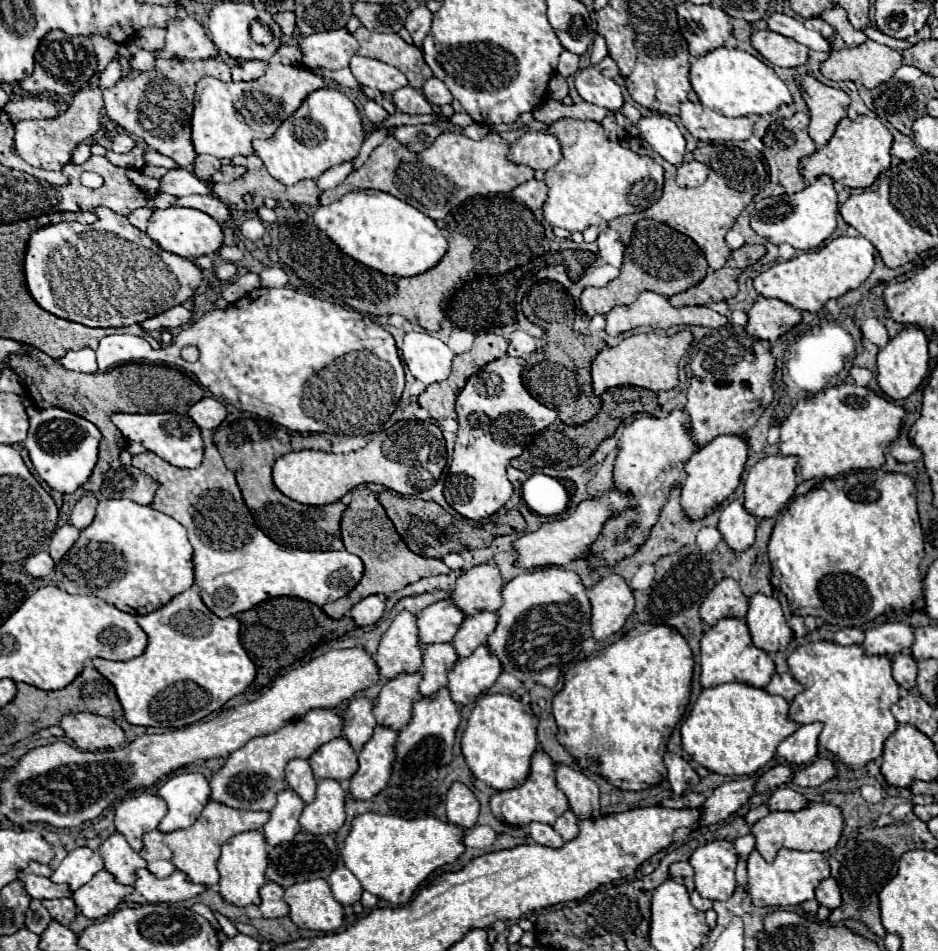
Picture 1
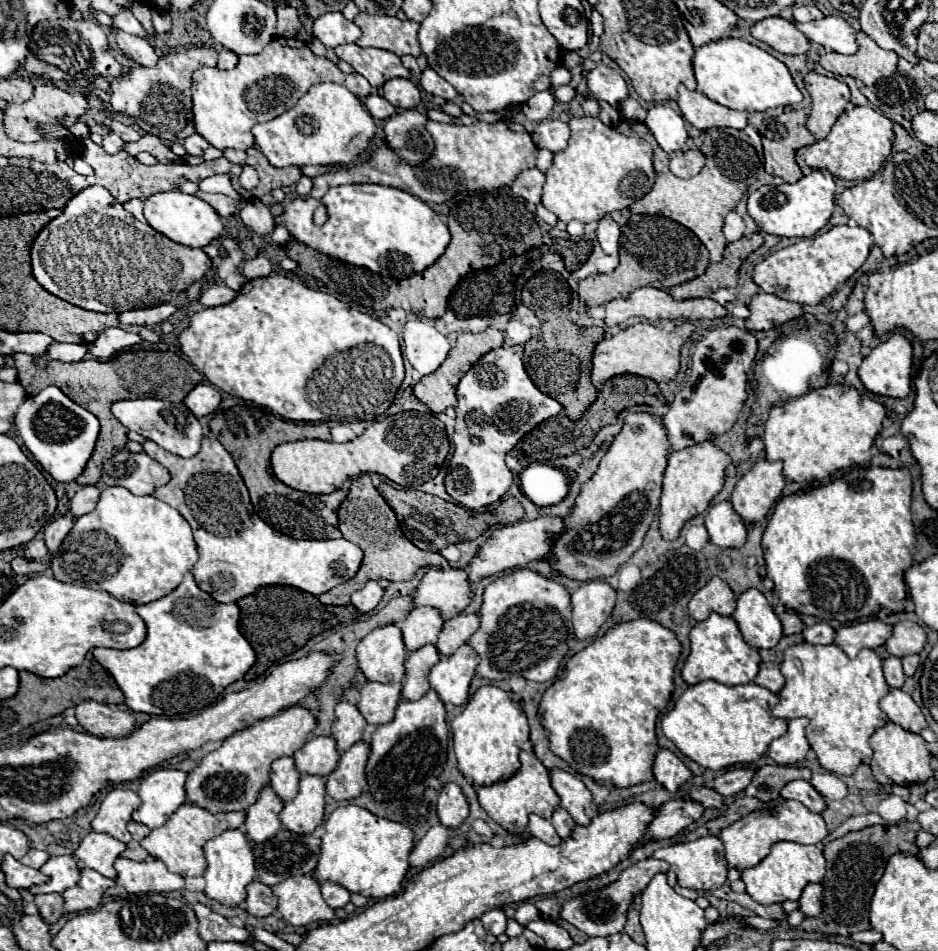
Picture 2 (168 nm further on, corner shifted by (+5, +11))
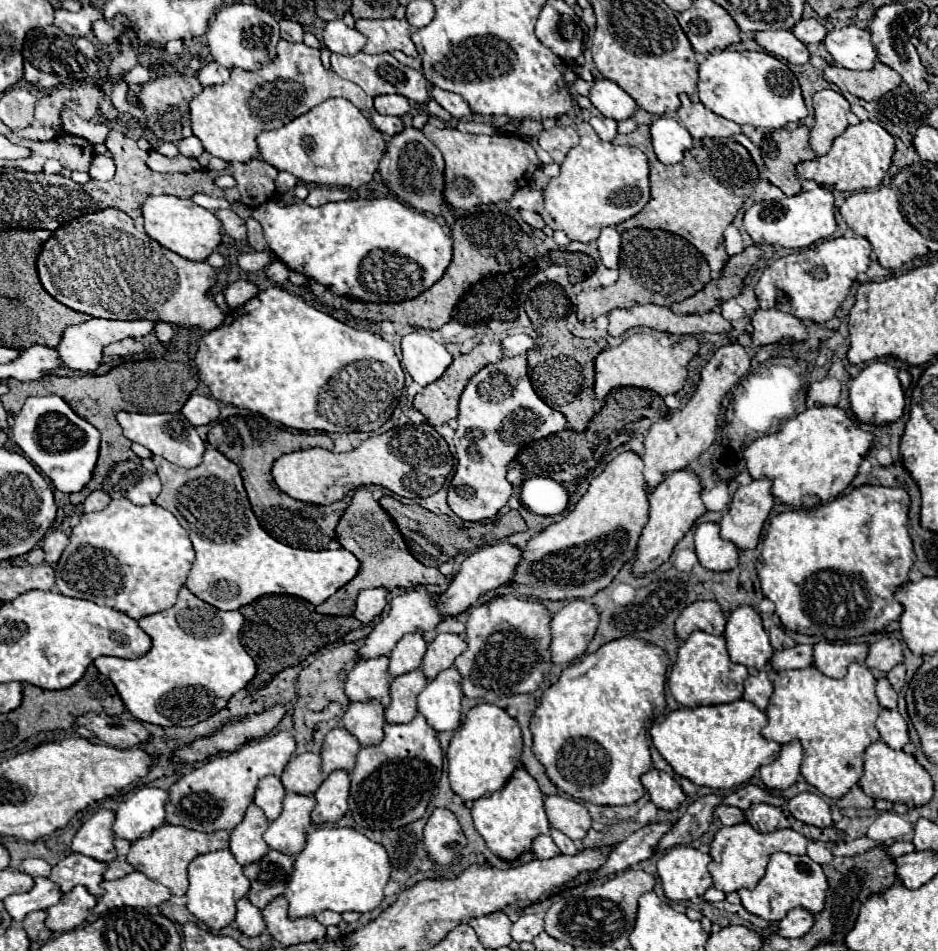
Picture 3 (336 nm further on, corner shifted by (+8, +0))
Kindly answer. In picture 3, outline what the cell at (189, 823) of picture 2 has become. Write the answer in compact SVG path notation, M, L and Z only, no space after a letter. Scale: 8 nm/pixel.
M163 824L157 828L151 836L139 838L131 844L131 850L127 854L127 860L135 866L135 870L147 874L151 880L167 886L175 896L181 896L189 888L189 878L187 878L187 868L191 860L199 854L215 852L221 848L229 848L229 832L227 830L215 830L215 832L197 832L185 826L173 826L173 824Z

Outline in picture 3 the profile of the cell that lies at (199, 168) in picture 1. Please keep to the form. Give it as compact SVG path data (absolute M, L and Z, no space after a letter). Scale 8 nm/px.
M191 136L187 140L181 140L177 144L177 148L179 148L179 152L183 156L189 156L189 158L199 158L203 154L203 146L201 146L201 142L195 136Z

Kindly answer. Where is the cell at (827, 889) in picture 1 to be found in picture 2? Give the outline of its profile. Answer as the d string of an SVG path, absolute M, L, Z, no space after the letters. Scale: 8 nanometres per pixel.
M806 885L798 903L804 917L818 917L822 913L822 885Z

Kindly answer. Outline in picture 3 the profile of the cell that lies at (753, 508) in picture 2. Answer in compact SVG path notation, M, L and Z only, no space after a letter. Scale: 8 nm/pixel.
M753 480L747 486L739 486L733 494L731 506L727 514L721 518L721 536L729 542L733 542L737 548L755 548L763 530L763 524L775 504L775 498L771 494L771 480Z

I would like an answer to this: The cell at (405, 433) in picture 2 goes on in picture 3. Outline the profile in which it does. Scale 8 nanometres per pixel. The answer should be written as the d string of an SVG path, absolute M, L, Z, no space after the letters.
M423 422L405 424L385 434L371 436L361 442L359 448L345 454L335 454L323 448L283 454L273 464L273 476L279 490L295 500L309 504L333 504L345 498L357 486L371 484L385 486L403 498L427 498L443 486L451 468L453 456L447 448L447 442L431 424Z

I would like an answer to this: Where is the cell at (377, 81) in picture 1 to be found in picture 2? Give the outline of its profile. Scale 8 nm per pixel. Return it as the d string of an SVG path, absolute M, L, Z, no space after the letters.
M354 43L338 45L336 55L344 59L348 65L354 67L356 73L364 75L372 87L382 87L388 79L404 77L410 79L412 73L402 65L400 57L386 49L372 49L372 47L358 47Z

